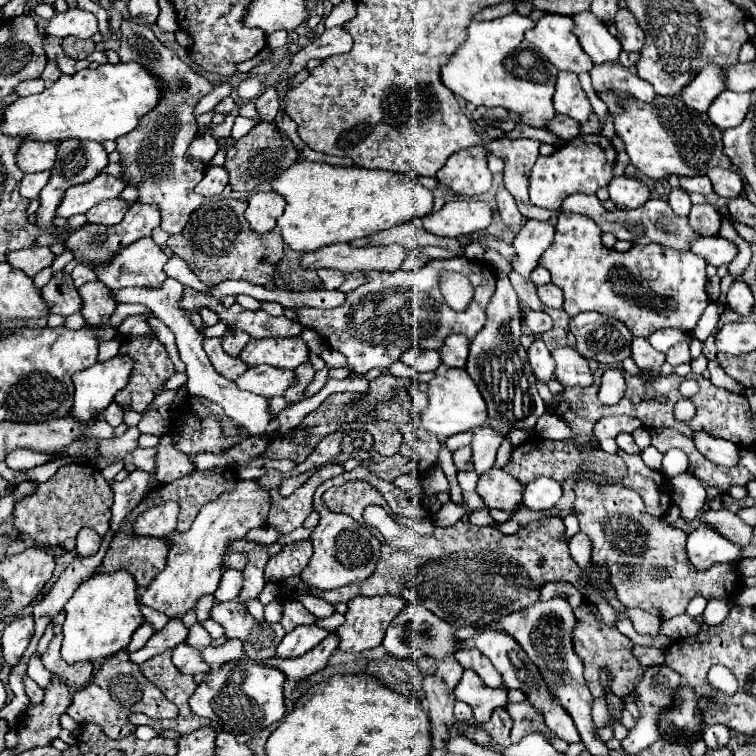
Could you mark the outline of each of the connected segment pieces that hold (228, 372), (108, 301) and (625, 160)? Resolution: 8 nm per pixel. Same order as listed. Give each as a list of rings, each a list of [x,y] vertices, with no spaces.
[[[206,338],[204,340],[204,352],[208,354],[214,370],[220,376],[224,376],[228,380],[236,380],[236,378],[240,378],[240,374],[244,374],[247,371],[248,367],[240,358],[228,356],[222,350],[220,342],[222,342],[220,338]]]
[[[88,282],[80,290],[80,296],[84,300],[82,314],[90,326],[104,326],[110,316],[114,314],[118,302],[114,302],[110,288],[106,288],[102,282]]]
[[[614,136],[612,146],[616,146],[616,170],[614,170],[614,176],[622,176],[624,170],[628,168],[628,164],[630,164],[630,158],[628,158],[628,154],[624,150],[624,144],[622,144],[622,140],[618,136]]]

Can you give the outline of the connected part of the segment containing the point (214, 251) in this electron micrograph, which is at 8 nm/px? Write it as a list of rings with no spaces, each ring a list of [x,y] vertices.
[[[212,198],[206,206],[192,212],[186,228],[178,236],[170,236],[166,246],[188,262],[190,270],[206,284],[224,280],[246,280],[252,284],[268,284],[274,280],[274,266],[284,258],[284,242],[280,234],[256,234],[244,218],[246,202],[234,198]]]

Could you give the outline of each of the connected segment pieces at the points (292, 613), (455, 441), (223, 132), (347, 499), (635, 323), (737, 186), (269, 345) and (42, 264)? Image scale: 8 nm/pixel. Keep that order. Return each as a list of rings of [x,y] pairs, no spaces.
[[[290,600],[290,602],[284,604],[284,612],[282,612],[280,624],[284,626],[286,632],[292,632],[296,626],[302,626],[302,624],[314,624],[314,622],[316,622],[316,616],[310,614],[300,602]]]
[[[464,432],[464,434],[456,434],[456,436],[452,436],[452,438],[448,438],[448,448],[454,452],[456,448],[460,448],[460,446],[468,446],[472,442],[472,432]]]
[[[228,114],[228,116],[224,118],[224,122],[222,122],[220,126],[216,126],[214,130],[210,130],[210,132],[212,132],[212,136],[214,136],[214,138],[226,138],[226,136],[230,136],[232,124],[234,124],[234,116],[232,116],[232,114]]]
[[[348,482],[344,486],[330,488],[324,494],[324,504],[328,510],[348,514],[358,522],[362,522],[362,512],[370,502],[382,502],[382,506],[386,508],[384,496],[380,496],[378,490],[374,490],[366,482]]]
[[[560,212],[556,224],[556,238],[552,246],[540,256],[538,264],[552,274],[552,284],[556,284],[564,292],[564,310],[568,316],[596,310],[604,316],[620,320],[634,336],[642,338],[648,338],[652,332],[662,328],[676,328],[682,332],[690,332],[696,328],[696,322],[700,320],[702,312],[710,302],[706,292],[708,278],[704,258],[692,252],[678,252],[658,244],[634,244],[628,252],[616,252],[614,248],[606,248],[600,236],[602,230],[592,218],[572,212]]]
[[[712,168],[708,170],[708,178],[714,186],[714,192],[722,198],[738,198],[744,190],[744,180],[736,170],[726,168]]]
[[[300,336],[296,338],[260,338],[260,340],[250,338],[250,342],[240,352],[240,358],[248,366],[268,364],[274,368],[290,368],[290,370],[304,364],[308,356],[310,356],[308,346]]]
[[[32,246],[32,248],[28,248],[28,250],[18,250],[18,252],[8,254],[8,262],[10,262],[12,266],[24,270],[30,278],[34,278],[40,270],[44,270],[46,266],[52,266],[54,254],[50,252],[48,246],[44,246],[44,248]]]

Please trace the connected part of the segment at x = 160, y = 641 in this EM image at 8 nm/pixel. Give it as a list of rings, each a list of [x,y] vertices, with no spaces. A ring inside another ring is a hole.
[[[174,618],[174,620],[170,620],[160,632],[156,632],[156,634],[148,640],[148,644],[146,644],[144,648],[140,648],[138,652],[134,652],[134,654],[132,654],[132,660],[134,660],[136,664],[142,664],[142,662],[146,662],[148,658],[152,658],[152,656],[156,656],[156,654],[160,654],[160,652],[164,652],[164,650],[174,650],[180,642],[186,640],[186,636],[188,636],[188,630],[184,628],[182,620],[180,620],[180,618]]]

